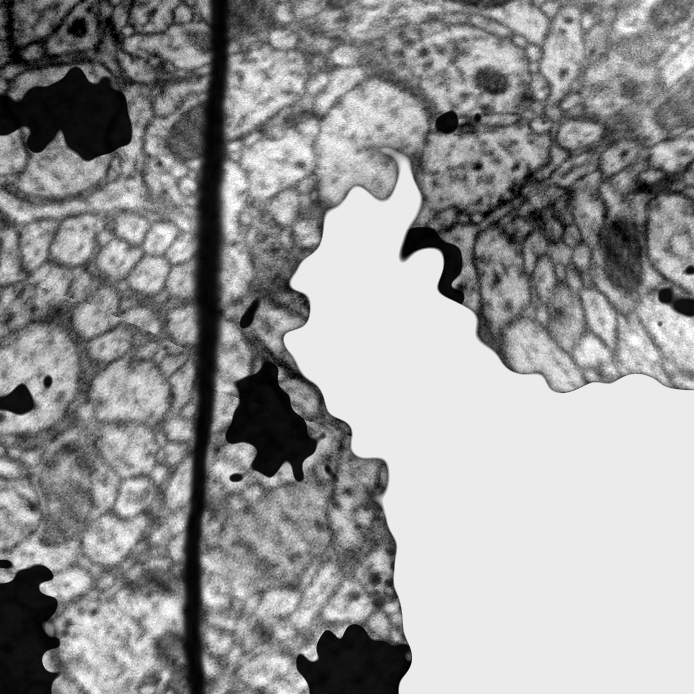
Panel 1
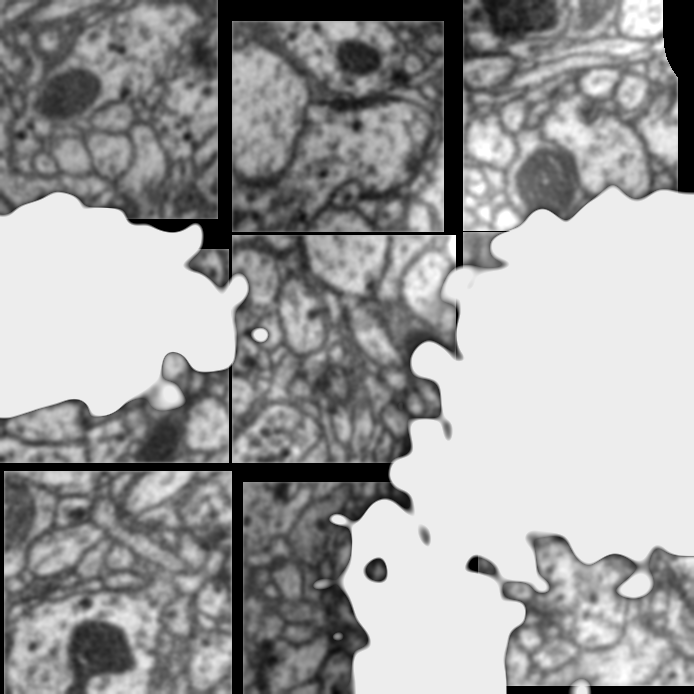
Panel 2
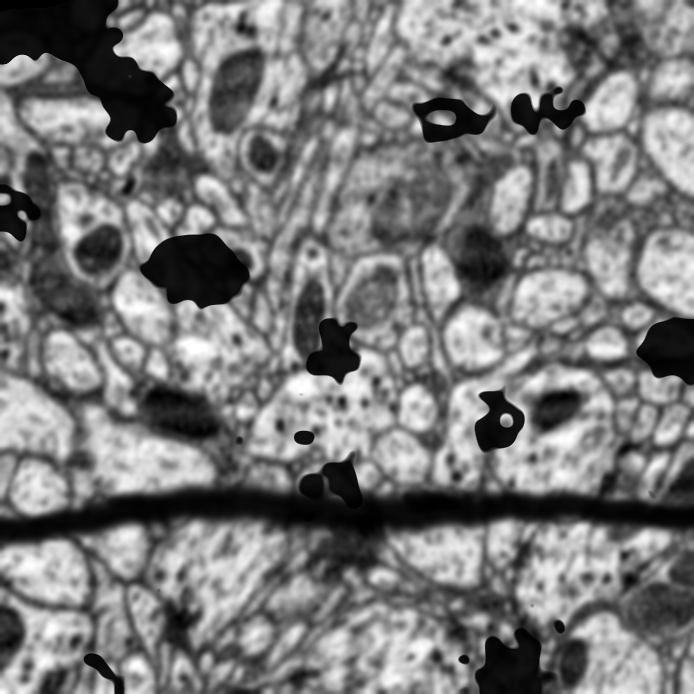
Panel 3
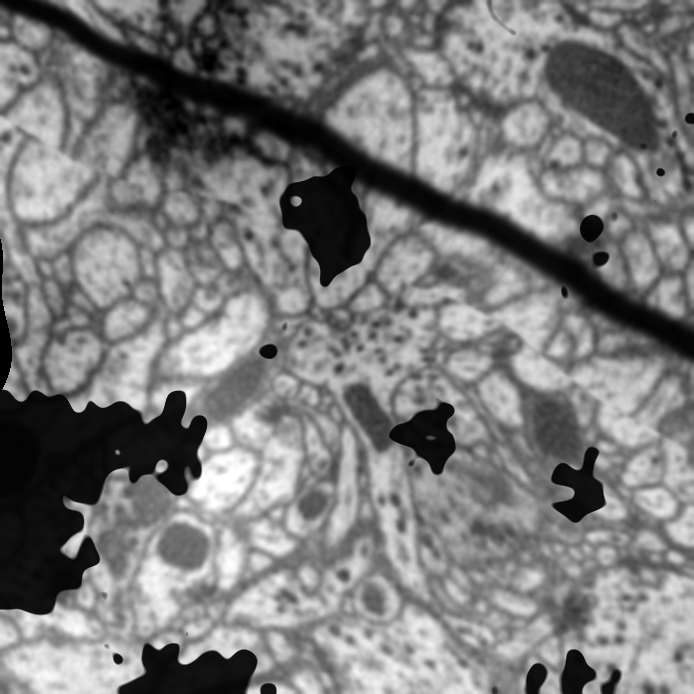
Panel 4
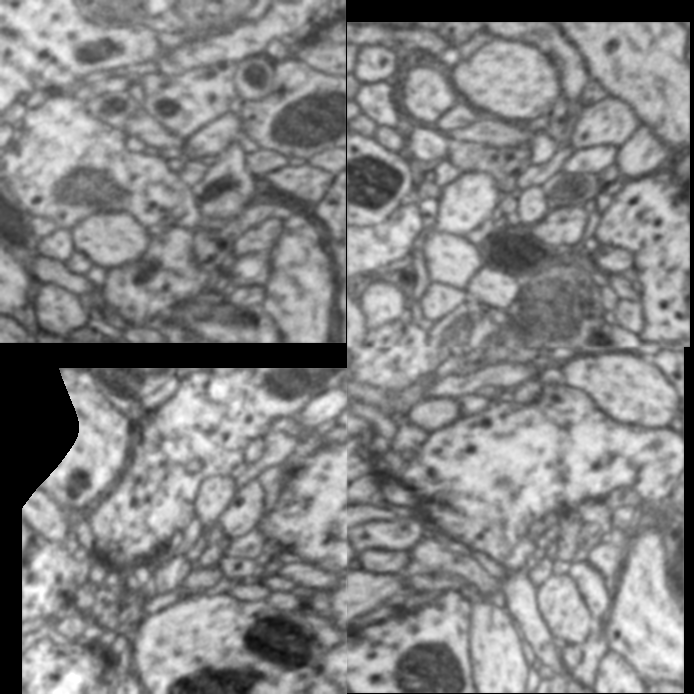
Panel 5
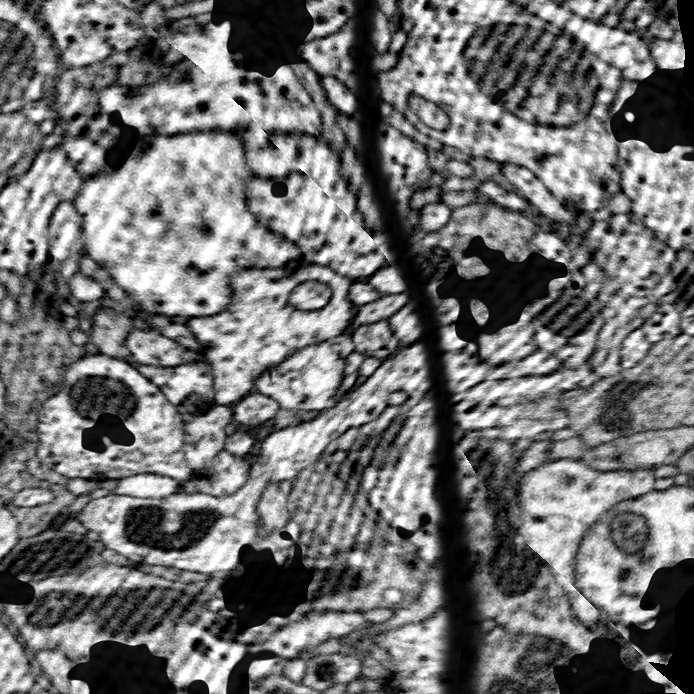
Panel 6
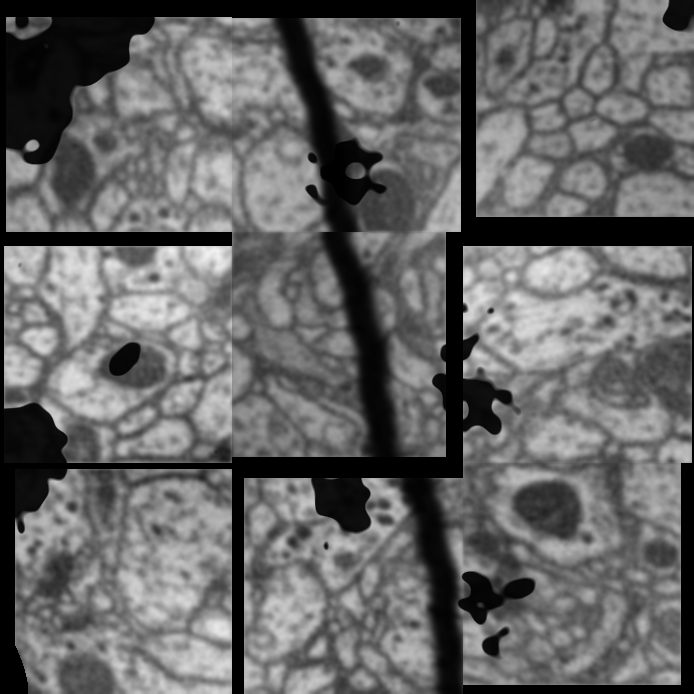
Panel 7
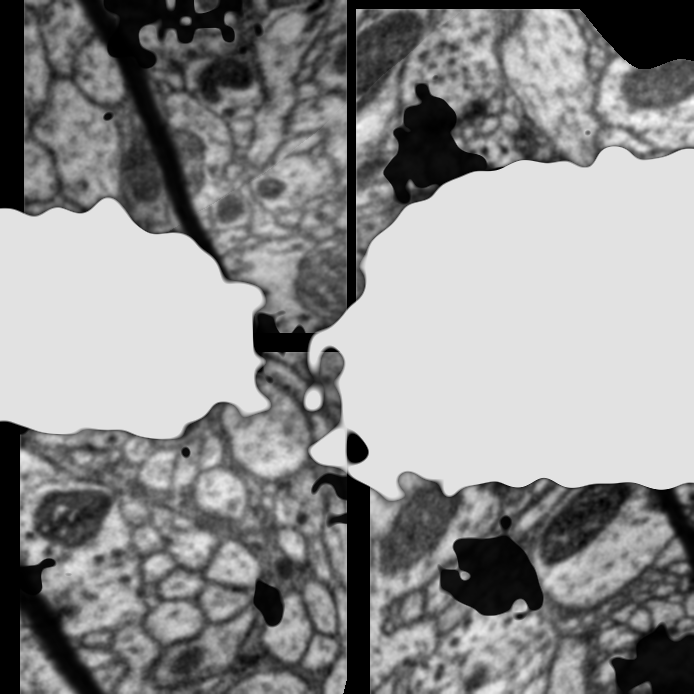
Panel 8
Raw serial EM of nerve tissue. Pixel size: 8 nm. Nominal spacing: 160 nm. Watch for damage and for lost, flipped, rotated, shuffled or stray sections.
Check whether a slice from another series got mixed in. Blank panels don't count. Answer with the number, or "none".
6

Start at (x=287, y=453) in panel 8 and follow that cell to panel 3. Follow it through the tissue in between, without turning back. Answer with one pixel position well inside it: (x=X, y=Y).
(x=683, y=275)

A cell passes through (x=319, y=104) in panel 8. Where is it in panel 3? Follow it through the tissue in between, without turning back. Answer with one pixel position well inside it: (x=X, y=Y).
(x=199, y=217)

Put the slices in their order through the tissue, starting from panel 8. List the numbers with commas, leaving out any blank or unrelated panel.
8, 5, 3, 4, 1, 2, 7

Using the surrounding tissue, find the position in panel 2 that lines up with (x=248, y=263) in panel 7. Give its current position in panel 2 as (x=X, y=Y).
(x=372, y=329)

